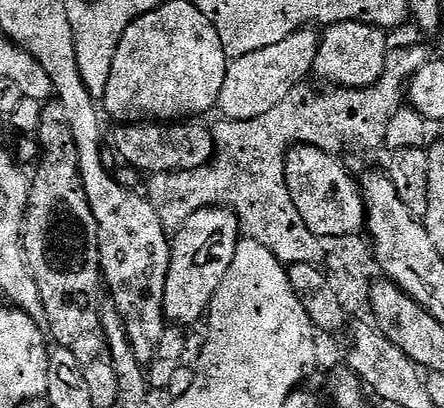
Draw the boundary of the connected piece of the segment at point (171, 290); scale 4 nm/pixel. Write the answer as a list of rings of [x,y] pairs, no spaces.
[[[206,207],[199,212],[193,213],[185,221],[182,228],[174,232],[171,244],[171,259],[167,267],[173,267],[173,273],[167,273],[169,277],[169,287],[163,287],[163,301],[161,304],[162,314],[168,320],[172,317],[181,317],[181,325],[191,325],[194,319],[202,320],[205,312],[211,306],[211,298],[214,297],[215,291],[227,273],[219,271],[191,271],[193,261],[197,259],[195,251],[199,251],[203,245],[209,245],[213,239],[227,239],[221,233],[213,233],[213,215],[219,212],[219,207]]]

